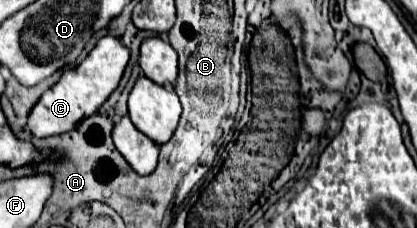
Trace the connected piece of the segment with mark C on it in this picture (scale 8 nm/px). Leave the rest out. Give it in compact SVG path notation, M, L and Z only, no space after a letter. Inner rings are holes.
M110 35L102 37L98 45L92 49L92 53L88 53L88 57L78 67L66 69L58 79L58 83L50 87L34 105L28 117L28 129L32 131L32 135L34 137L62 135L72 127L76 127L76 123L80 123L88 115L94 115L100 109L100 105L110 97L110 93L118 87L122 73L128 65L128 59L130 59L130 49L122 45L118 37Z

